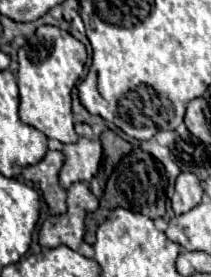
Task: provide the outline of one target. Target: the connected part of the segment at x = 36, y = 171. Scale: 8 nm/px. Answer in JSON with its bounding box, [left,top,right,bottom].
[22,150,66,214]

